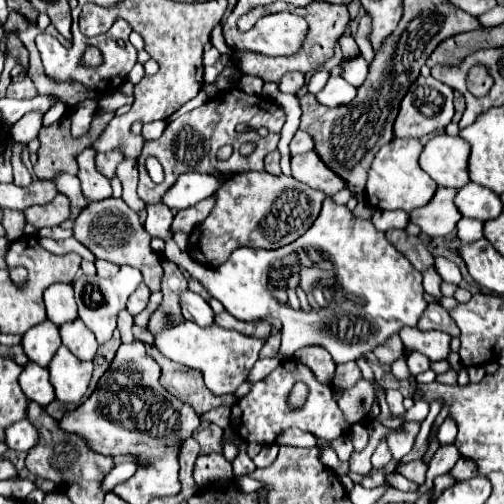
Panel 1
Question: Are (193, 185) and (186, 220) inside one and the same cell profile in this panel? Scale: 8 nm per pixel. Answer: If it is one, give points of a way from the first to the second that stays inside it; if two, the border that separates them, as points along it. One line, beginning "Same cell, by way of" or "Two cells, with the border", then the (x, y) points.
Two cells, with the border (179, 210), (185, 210), (194, 207), (199, 201), (202, 201), (203, 199), (209, 197), (209, 195), (215, 193)

